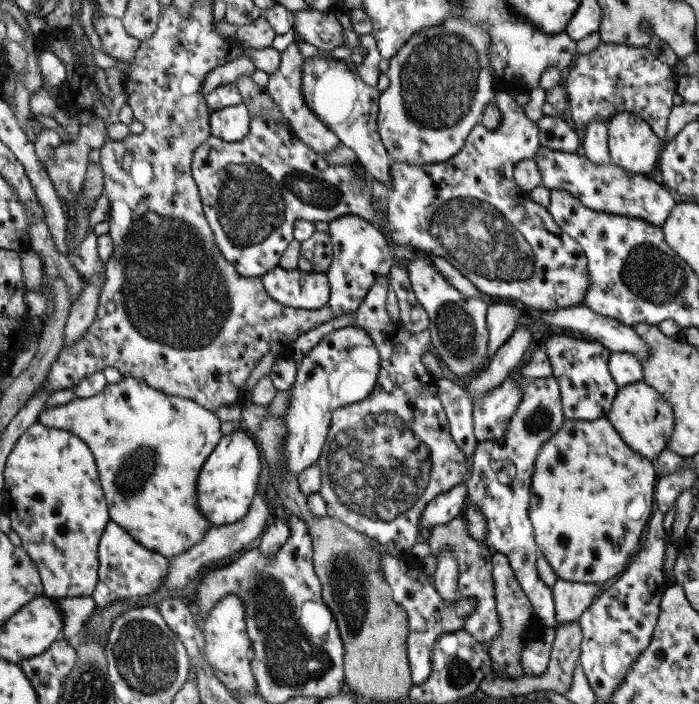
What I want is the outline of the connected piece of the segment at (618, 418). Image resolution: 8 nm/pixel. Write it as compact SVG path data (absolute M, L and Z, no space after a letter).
M635 381L620 387L612 400L607 419L623 443L652 464L667 447L673 433L673 415L670 404L654 388L643 381Z

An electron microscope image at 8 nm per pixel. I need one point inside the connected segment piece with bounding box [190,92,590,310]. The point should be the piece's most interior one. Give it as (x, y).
(468, 210)

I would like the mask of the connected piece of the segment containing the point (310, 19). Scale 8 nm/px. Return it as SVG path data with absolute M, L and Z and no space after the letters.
M309 7L303 11L288 12L292 30L320 50L331 50L343 45L344 28L329 11L317 11Z

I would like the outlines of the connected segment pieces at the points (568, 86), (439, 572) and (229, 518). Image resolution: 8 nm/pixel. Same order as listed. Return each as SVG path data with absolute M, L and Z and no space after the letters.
M599 43L587 54L576 54L569 68L562 73L561 84L569 105L569 118L575 124L574 130L583 130L594 118L611 120L622 109L640 116L661 140L666 137L666 120L673 106L671 98L676 93L676 80L673 67L657 60L646 46L635 48L625 44Z
M446 548L439 552L436 559L437 566L431 576L431 581L441 600L450 604L460 598L456 583L459 574L457 559L455 559L452 550L446 550Z
M239 426L227 436L222 436L207 456L195 482L195 504L212 524L210 528L237 522L245 516L256 496L259 474L263 470L261 458L256 442Z

